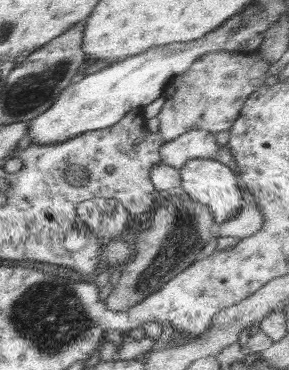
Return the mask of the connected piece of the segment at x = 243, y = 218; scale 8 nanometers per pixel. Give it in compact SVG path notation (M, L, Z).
M245 202L233 218L215 226L215 236L249 237L262 227L264 221L258 204Z

